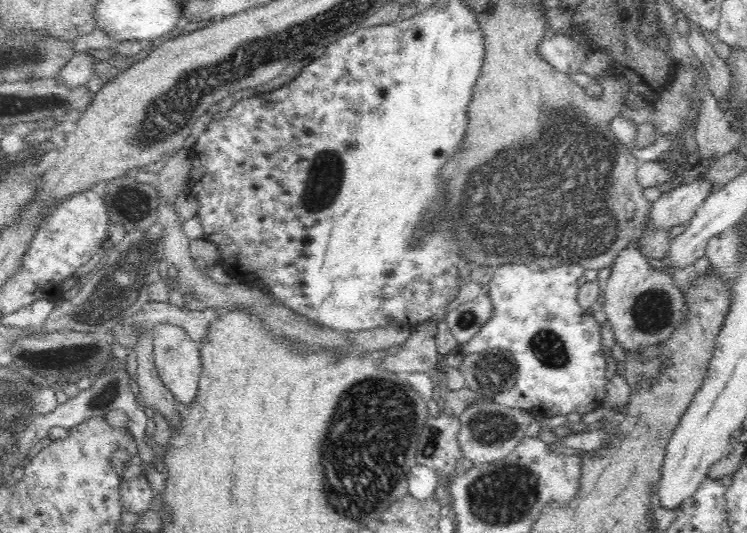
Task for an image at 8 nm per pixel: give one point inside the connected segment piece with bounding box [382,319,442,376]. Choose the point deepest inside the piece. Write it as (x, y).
(419, 353)

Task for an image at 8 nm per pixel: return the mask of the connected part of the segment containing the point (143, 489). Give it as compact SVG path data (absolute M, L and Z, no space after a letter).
M145 475L123 479L120 487L120 504L126 512L140 515L152 508L155 494Z

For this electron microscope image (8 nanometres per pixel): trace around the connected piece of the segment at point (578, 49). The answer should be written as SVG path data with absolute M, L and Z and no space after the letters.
M566 33L544 37L538 46L542 59L556 71L567 75L582 71L588 51L576 38Z

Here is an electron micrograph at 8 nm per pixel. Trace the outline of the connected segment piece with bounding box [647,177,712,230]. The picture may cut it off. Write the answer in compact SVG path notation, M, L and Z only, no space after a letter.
M703 177L662 193L656 202L652 202L647 224L658 230L670 230L673 226L687 224L710 193L711 184Z

